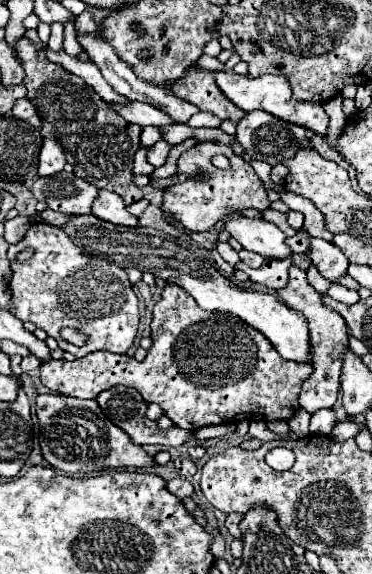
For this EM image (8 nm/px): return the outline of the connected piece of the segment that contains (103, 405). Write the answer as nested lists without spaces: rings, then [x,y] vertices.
[[[116,385],[112,389],[106,389],[102,391],[98,397],[96,397],[100,409],[104,411],[104,415],[116,425],[120,427],[122,431],[126,431],[130,437],[132,437],[132,443],[134,445],[148,445],[148,443],[156,443],[156,445],[166,445],[166,447],[178,447],[186,441],[190,441],[194,437],[192,431],[184,431],[180,427],[170,427],[170,429],[160,429],[154,421],[150,421],[146,417],[146,403],[144,399],[140,397],[140,393],[136,389],[130,389],[130,387],[124,387],[124,385]]]

